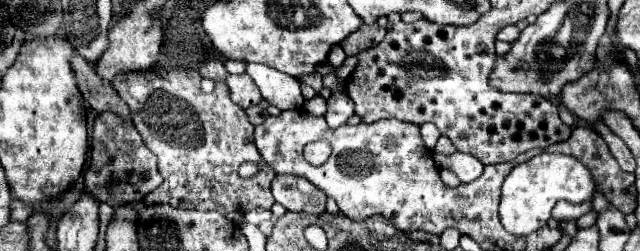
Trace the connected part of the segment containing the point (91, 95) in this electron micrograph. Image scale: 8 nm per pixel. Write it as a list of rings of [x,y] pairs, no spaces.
[[[72,54],[70,64],[72,64],[72,72],[76,76],[76,82],[78,82],[78,88],[84,96],[84,100],[96,112],[112,110],[124,118],[130,116],[128,106],[124,104],[124,100],[120,100],[120,96],[110,86],[110,82],[100,80],[100,76],[96,76],[96,70],[92,66],[88,66],[88,62],[80,54]]]

